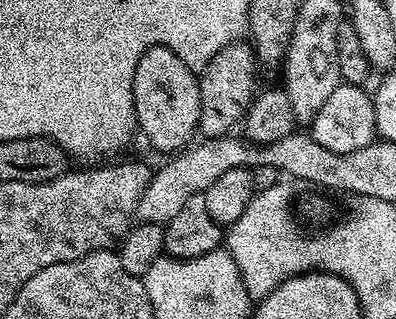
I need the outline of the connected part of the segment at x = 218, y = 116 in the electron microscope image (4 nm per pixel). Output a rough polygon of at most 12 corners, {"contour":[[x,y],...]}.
{"contour":[[226,44],[199,71],[206,138],[233,133],[256,86],[256,51]]}

